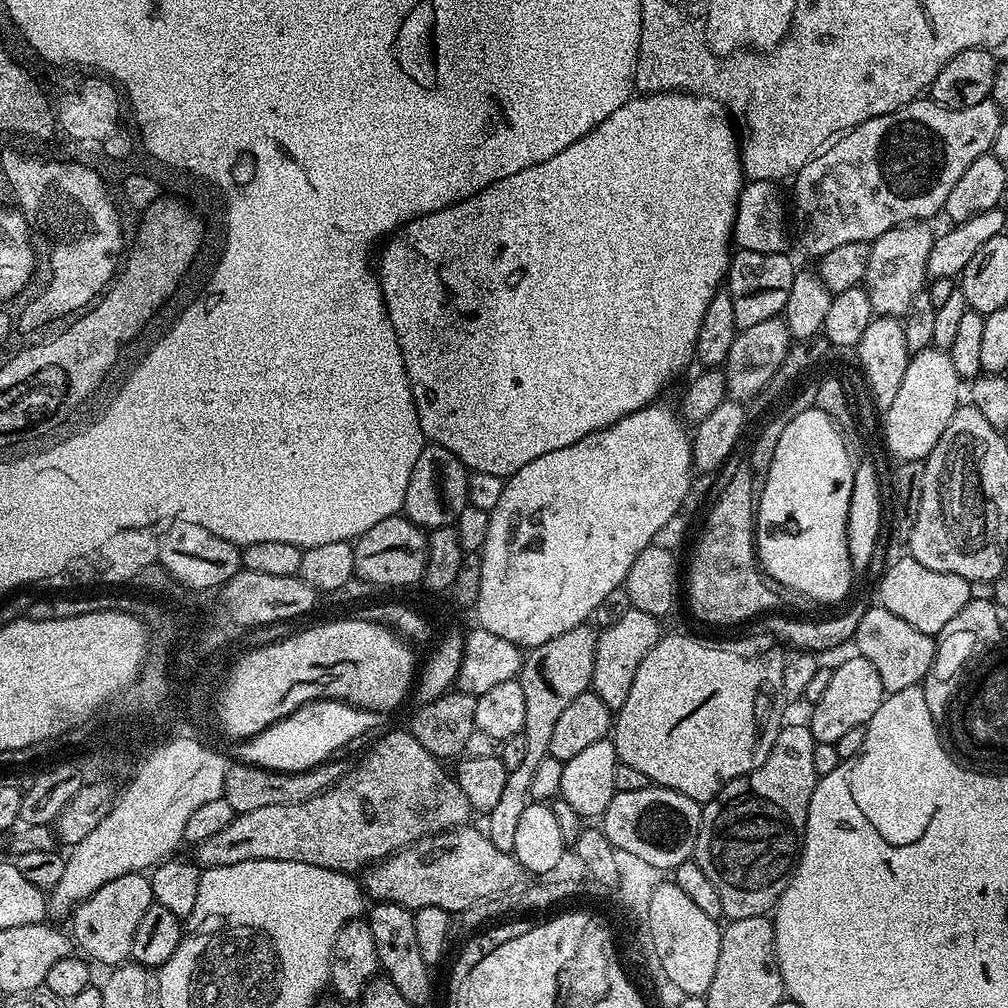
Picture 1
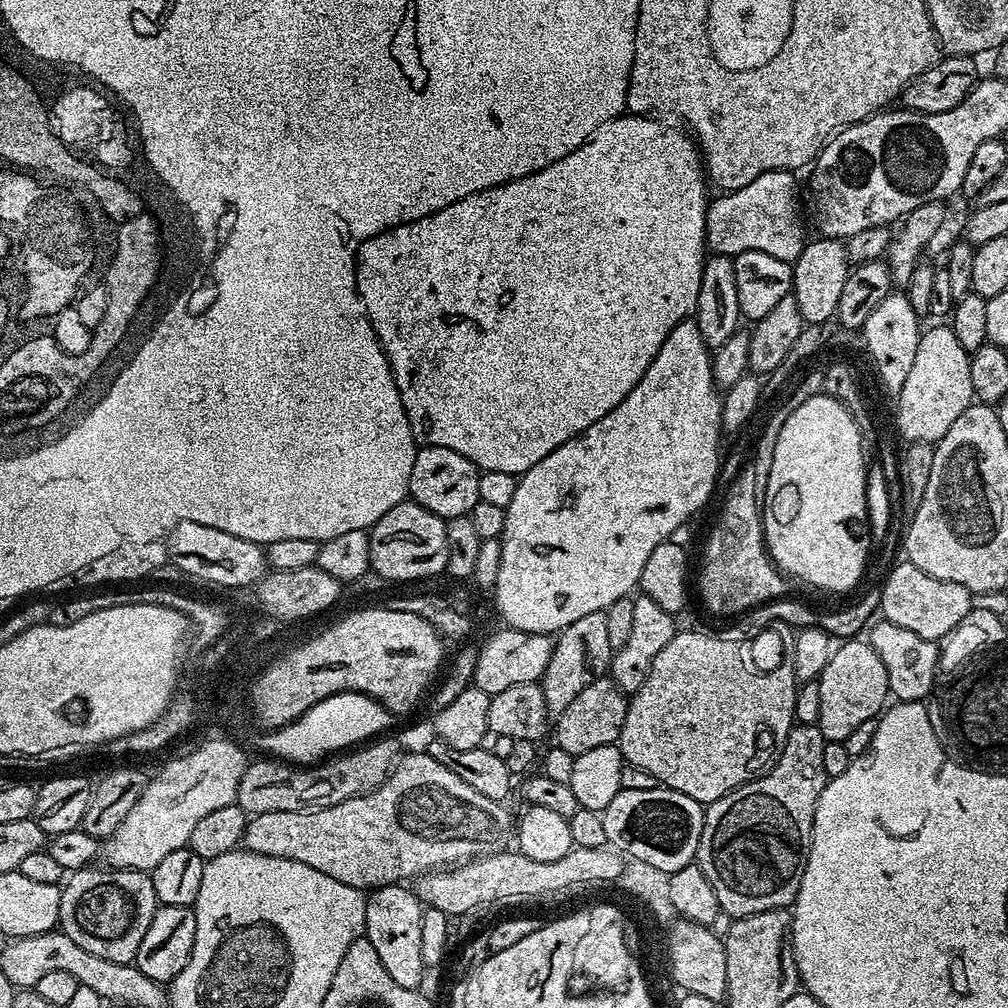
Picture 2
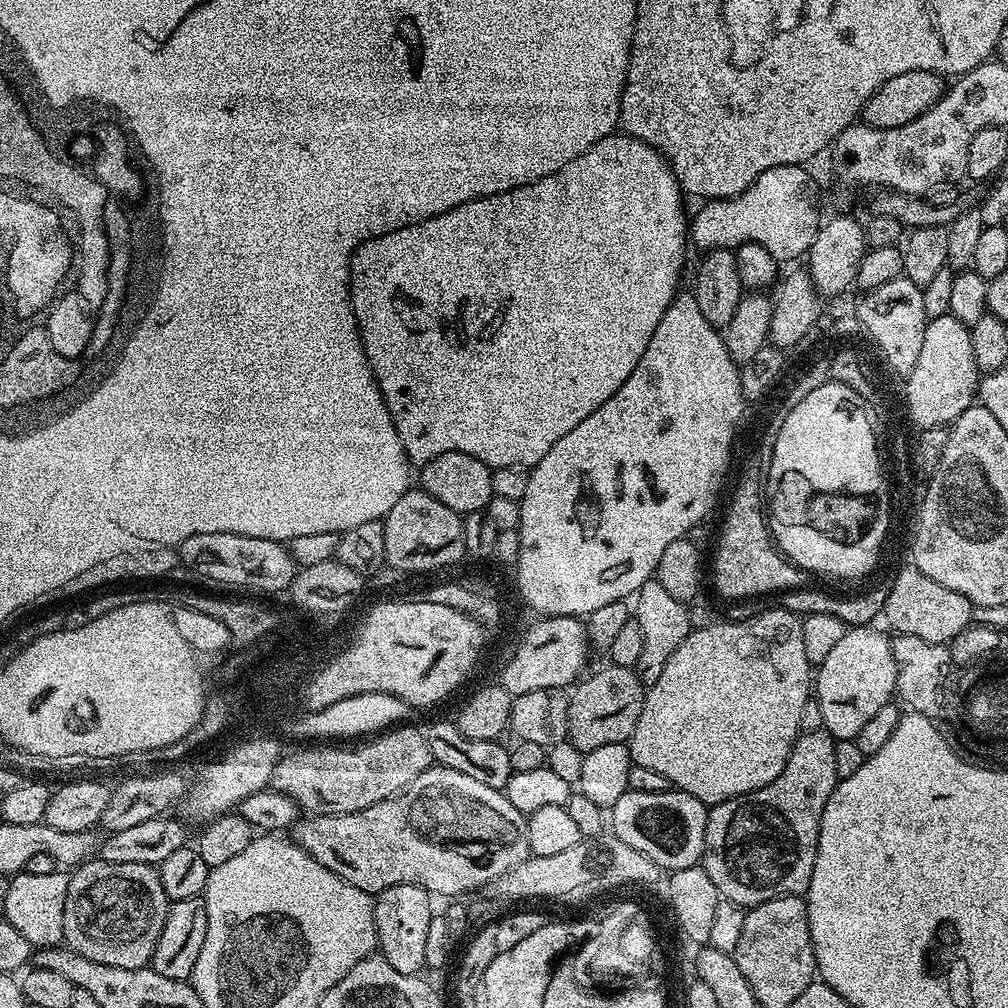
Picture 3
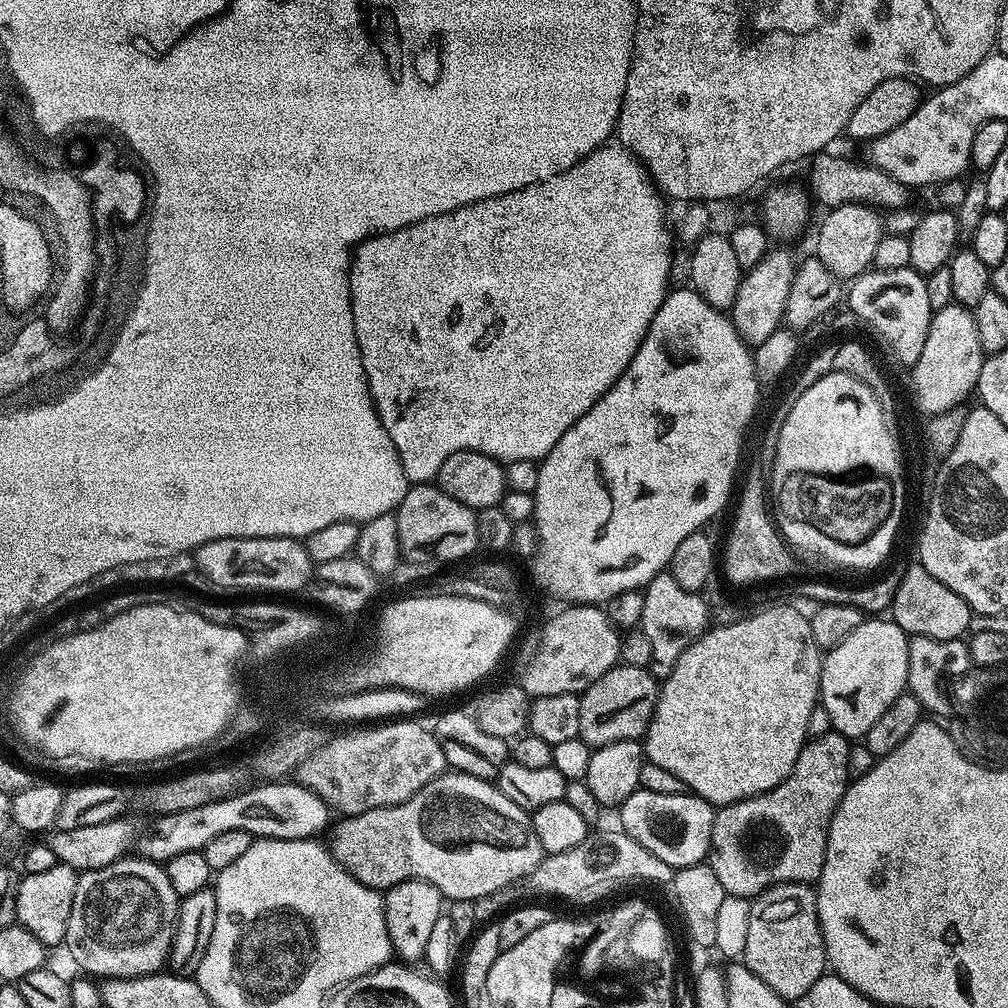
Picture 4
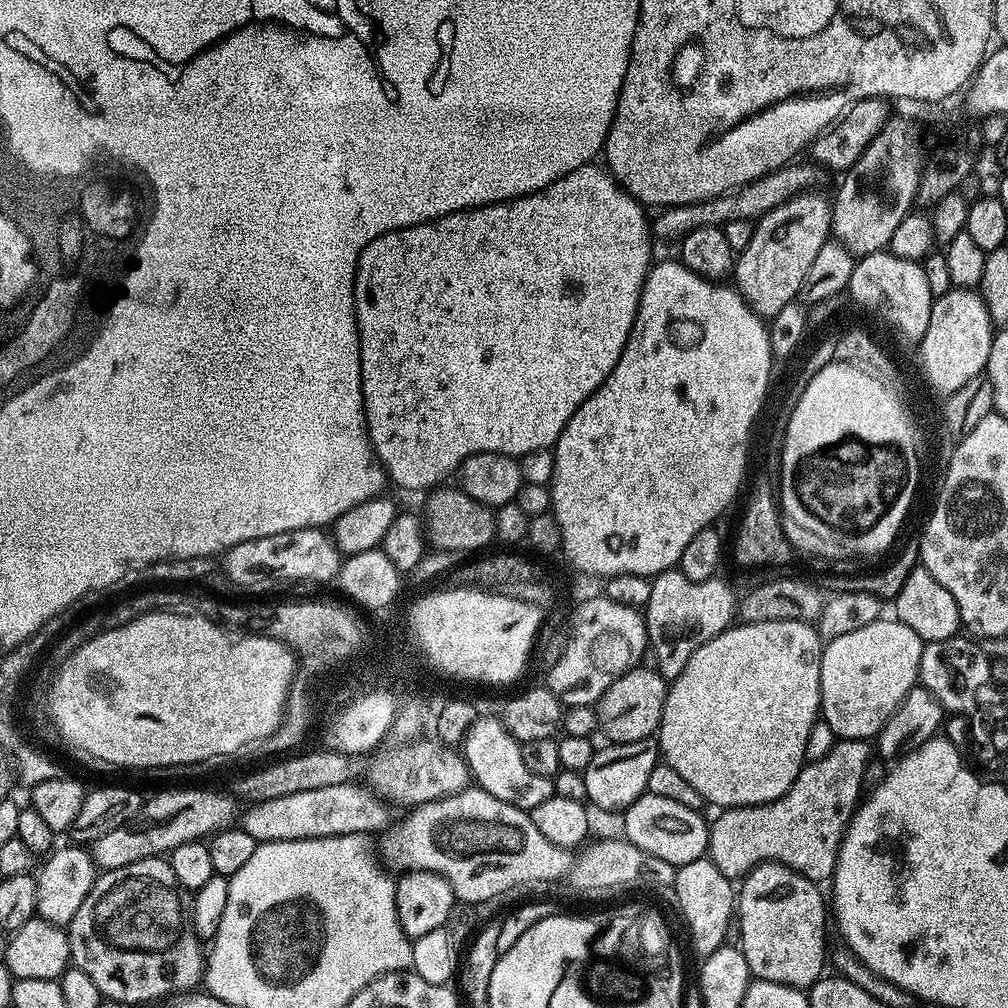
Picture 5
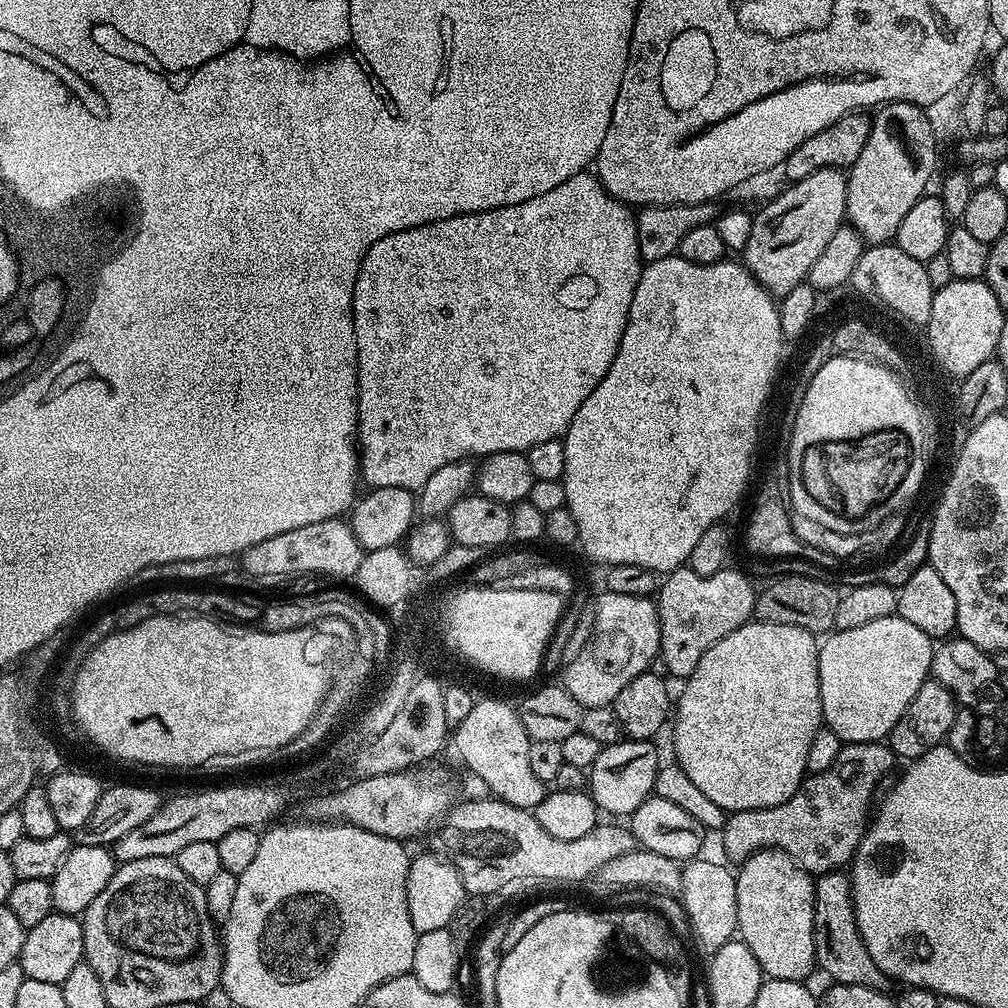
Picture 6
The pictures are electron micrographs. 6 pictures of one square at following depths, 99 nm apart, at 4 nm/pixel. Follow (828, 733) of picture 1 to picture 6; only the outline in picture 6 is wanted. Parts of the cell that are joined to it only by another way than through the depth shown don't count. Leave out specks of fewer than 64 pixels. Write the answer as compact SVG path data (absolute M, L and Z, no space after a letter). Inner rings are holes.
M898 615L878 618L878 622L866 622L854 630L836 630L820 644L820 701L824 711L823 723L844 744L875 744L892 733L898 718L906 714L906 706L914 702L914 694L929 679L932 671L933 637L922 634L918 626L906 622Z

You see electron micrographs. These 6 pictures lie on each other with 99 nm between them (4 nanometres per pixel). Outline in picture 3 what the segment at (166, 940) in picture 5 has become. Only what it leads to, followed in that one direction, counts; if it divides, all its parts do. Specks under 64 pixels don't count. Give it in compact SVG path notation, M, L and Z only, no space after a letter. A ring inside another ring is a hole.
M93 858L68 877L64 915L67 947L82 954L82 958L90 958L90 962L106 966L122 966L126 970L149 967L169 903L160 873L153 865L111 864Z

